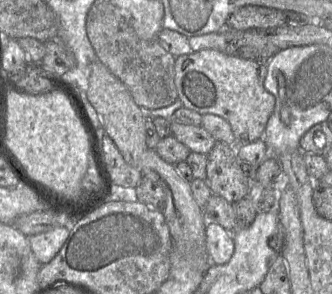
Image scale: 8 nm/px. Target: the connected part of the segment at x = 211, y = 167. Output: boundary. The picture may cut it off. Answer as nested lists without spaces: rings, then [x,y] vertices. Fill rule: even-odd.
[[[216,141],[207,154],[206,181],[213,194],[235,204],[247,197],[251,183],[240,169],[236,149],[222,141]]]

